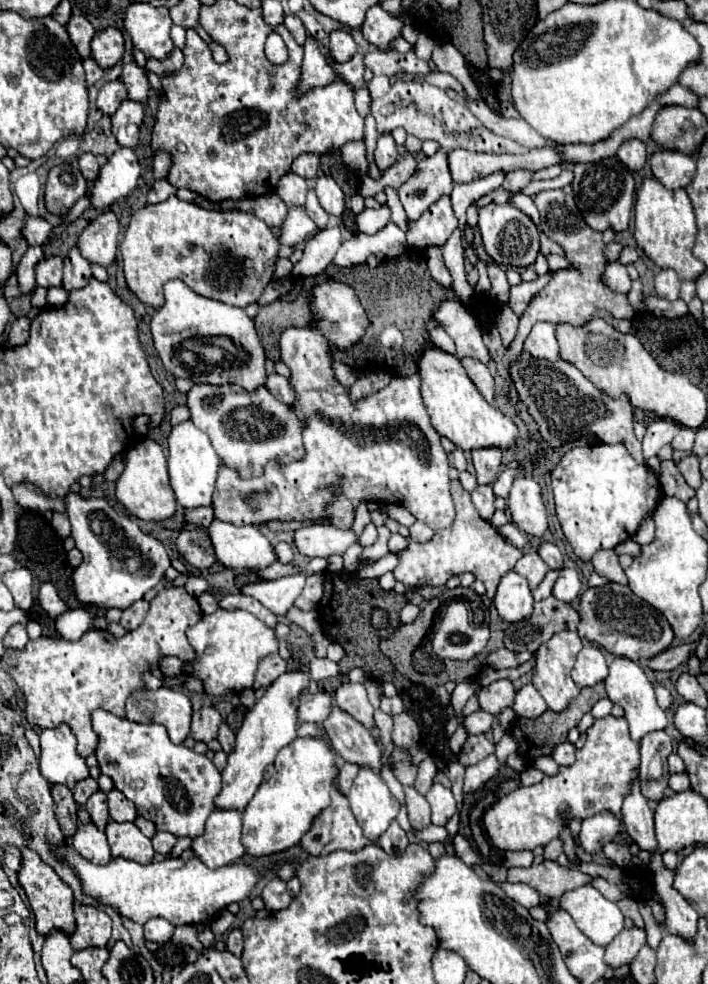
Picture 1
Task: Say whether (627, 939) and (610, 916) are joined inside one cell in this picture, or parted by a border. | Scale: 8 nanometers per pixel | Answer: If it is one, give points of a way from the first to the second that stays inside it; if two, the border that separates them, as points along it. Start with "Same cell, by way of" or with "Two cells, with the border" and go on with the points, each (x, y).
Two cells, with the border (605, 947), (626, 928)

